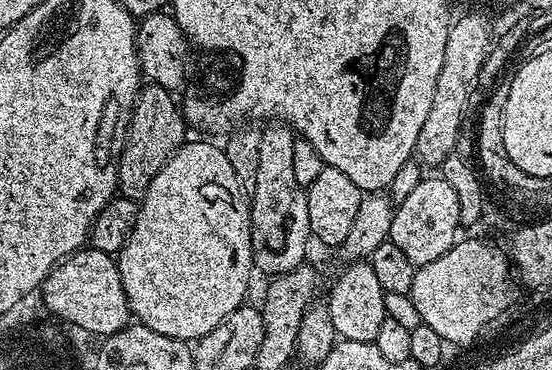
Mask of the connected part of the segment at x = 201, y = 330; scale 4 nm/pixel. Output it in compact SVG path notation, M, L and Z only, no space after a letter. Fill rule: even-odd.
M189 139L175 151L175 155L171 155L171 159L167 159L167 163L163 163L159 175L151 179L151 187L147 195L139 202L133 233L127 239L121 252L116 254L115 260L119 267L119 275L123 279L123 291L127 295L127 303L132 316L140 324L151 327L151 331L159 331L159 335L167 335L171 339L179 339L186 343L196 343L211 331L215 331L215 327L219 327L219 323L223 323L227 315L231 315L231 311L246 304L248 297L245 296L249 293L249 276L255 273L250 198L247 196L246 186L242 185L235 175L235 167L231 167L224 148L220 144L212 145L209 141Z

